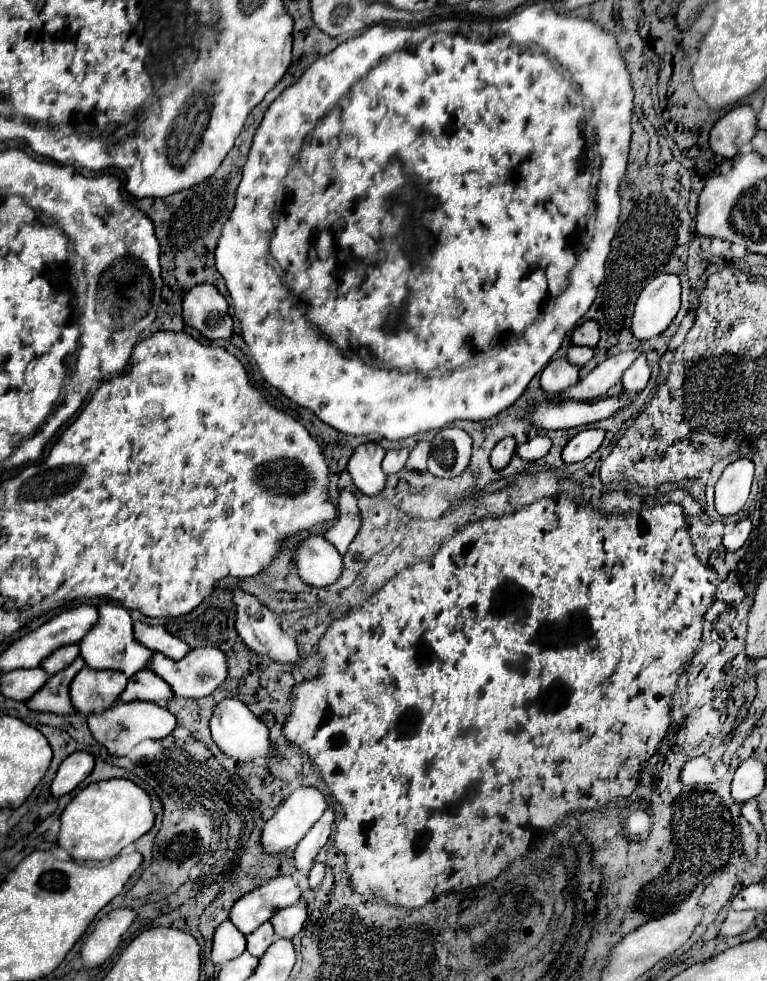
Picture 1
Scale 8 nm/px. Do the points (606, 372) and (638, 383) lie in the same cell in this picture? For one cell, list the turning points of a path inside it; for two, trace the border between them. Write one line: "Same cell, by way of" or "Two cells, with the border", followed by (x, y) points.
Two cells, with the border (621, 383), (621, 379), (624, 375), (624, 372), (634, 363), (634, 360), (636, 360), (636, 358), (638, 358), (638, 356), (640, 356), (641, 353)

